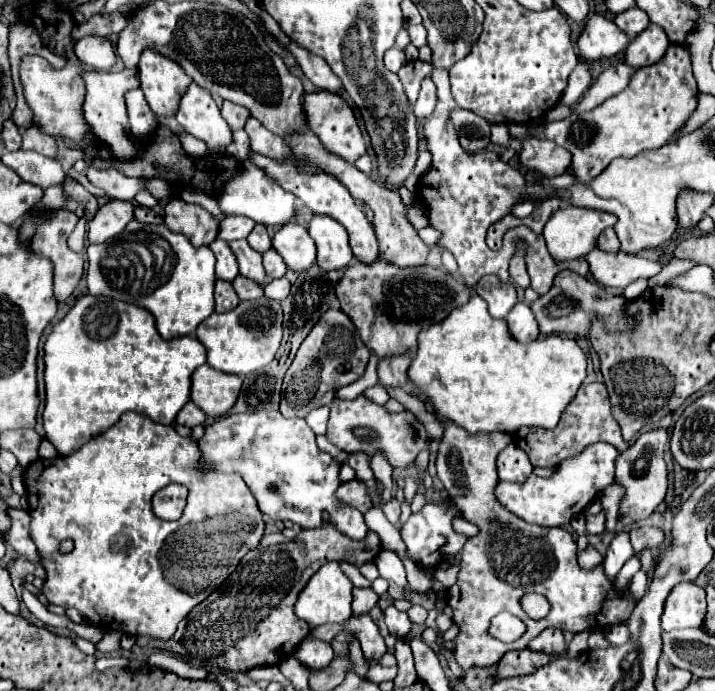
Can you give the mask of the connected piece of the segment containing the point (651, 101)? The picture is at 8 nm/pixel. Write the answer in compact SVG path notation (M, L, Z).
M670 45L664 59L652 67L636 69L630 83L618 95L606 99L594 111L572 113L570 117L544 125L544 137L572 153L570 171L578 181L592 181L612 159L634 157L644 149L658 149L668 143L696 111L698 87L692 75L692 55L684 45Z

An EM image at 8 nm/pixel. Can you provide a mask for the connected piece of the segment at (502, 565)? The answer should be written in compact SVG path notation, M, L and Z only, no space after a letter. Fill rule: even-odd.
M444 421L444 437L438 447L438 479L446 487L450 499L460 507L464 519L480 527L480 535L468 539L462 549L462 571L456 583L456 593L460 595L458 603L454 603L454 587L448 589L448 605L454 609L454 621L460 625L460 633L454 639L454 659L464 671L472 665L494 665L504 653L528 647L528 641L546 627L580 633L628 623L638 601L632 597L630 585L626 589L616 589L616 579L608 577L602 565L592 571L582 571L576 563L576 543L568 531L526 523L496 501L496 457L510 441L512 437L506 433L470 435L458 425L452 425L452 421ZM526 593L540 593L548 599L550 613L544 619L534 621L524 613L520 599ZM500 611L510 611L528 627L526 633L510 645L486 633L490 619Z

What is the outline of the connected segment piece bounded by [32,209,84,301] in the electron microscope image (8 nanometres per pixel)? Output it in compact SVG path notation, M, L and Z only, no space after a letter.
M58 209L52 213L54 219L42 219L36 227L36 235L32 239L32 251L46 255L48 259L52 259L54 263L54 295L58 301L64 301L66 297L70 297L74 293L74 289L78 287L78 281L84 275L84 257L76 251L72 251L68 247L68 235L74 231L76 223L78 223L78 215L68 211L68 209Z

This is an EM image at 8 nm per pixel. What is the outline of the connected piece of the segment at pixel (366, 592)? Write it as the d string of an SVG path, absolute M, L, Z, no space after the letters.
M353 588L352 611L354 615L364 615L378 603L378 595L372 589Z

